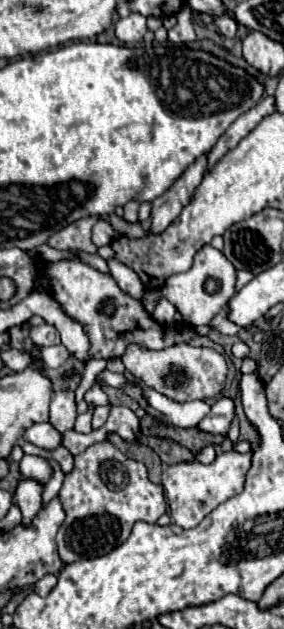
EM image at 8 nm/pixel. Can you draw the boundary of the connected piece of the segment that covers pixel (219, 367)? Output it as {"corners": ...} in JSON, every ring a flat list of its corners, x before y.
{"corners":[[130,344,126,348,126,354,122,356,122,362,138,382,154,388,160,394,166,394,176,402,206,400,216,396,224,388,224,380,228,372,222,354,210,348,194,348,190,344,174,344,162,350,146,350,142,346]]}

